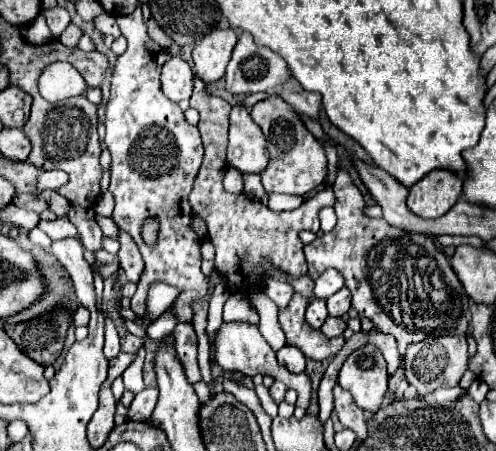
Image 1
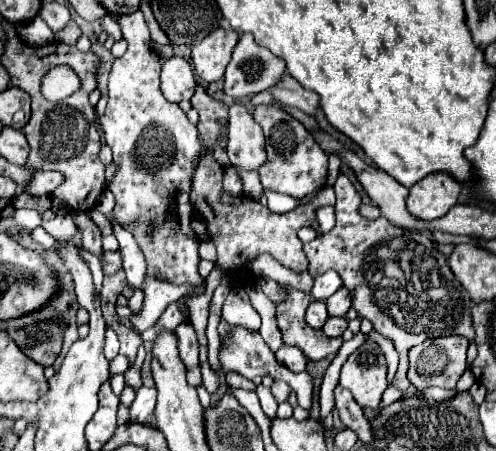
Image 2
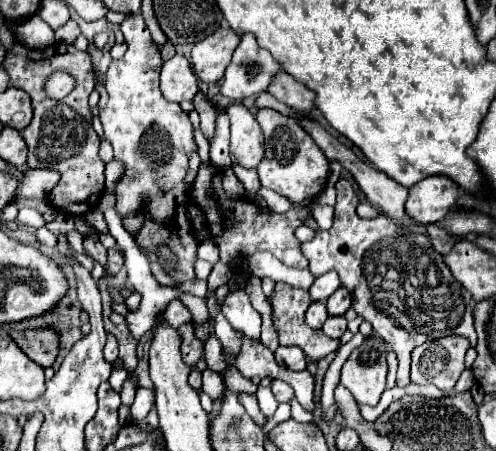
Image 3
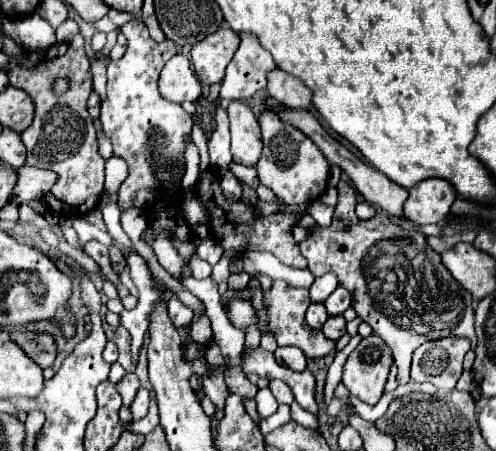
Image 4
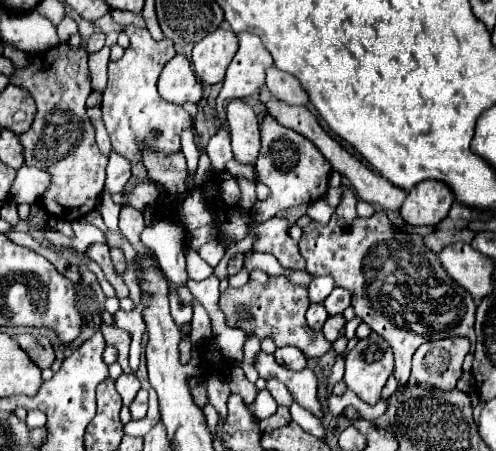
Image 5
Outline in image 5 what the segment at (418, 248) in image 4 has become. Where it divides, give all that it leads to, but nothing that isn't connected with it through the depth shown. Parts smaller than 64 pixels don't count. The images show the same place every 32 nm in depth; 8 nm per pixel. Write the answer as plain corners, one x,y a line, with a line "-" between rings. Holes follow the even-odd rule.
348,188
328,224
310,222
302,226
300,254
306,260
306,272
310,276
334,276
334,286
346,288
352,294
356,316
390,342
398,384
408,384
412,354
424,342
452,336
476,340
476,304
472,296
446,274
436,254
424,246
422,236
392,228
382,210
370,218
360,218
356,214
356,196

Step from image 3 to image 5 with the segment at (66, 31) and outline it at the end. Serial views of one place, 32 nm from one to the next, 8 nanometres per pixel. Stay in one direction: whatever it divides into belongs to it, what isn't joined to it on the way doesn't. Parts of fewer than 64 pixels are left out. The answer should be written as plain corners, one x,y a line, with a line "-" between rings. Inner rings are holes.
64,16
62,22
58,24
58,36
60,36
60,42
68,42
68,38
70,38
72,34
76,34
76,32
78,32
76,22
74,22
70,16

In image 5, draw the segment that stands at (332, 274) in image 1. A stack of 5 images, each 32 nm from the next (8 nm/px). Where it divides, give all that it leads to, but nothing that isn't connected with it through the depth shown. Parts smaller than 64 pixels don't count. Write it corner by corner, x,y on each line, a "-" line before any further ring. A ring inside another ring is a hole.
320,276
308,284
308,298
310,302
324,302
332,290
334,290
332,276

